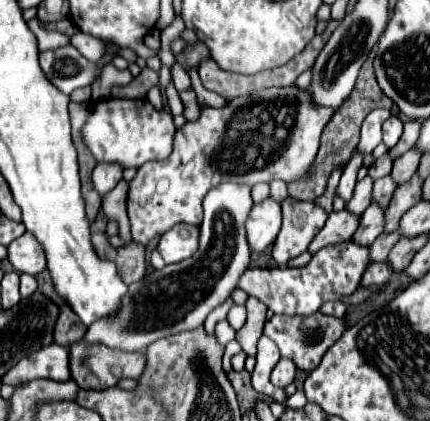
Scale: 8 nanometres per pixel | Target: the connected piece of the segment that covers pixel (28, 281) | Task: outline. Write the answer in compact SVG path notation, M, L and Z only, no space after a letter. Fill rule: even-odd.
M22 274L20 276L20 294L22 294L22 298L34 294L36 288L38 288L38 284L36 284L34 276L30 276L30 274Z

